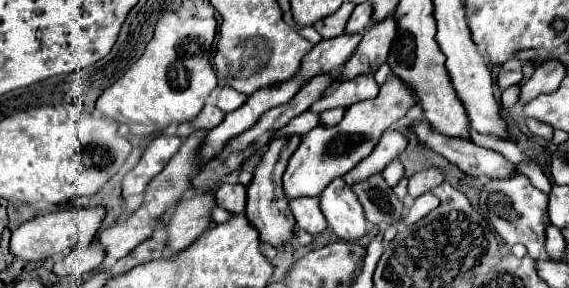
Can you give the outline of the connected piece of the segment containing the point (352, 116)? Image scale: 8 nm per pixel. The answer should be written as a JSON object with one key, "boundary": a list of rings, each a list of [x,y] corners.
{"boundary":[[[391,75],[379,89],[379,95],[375,99],[365,99],[355,105],[351,105],[345,111],[345,117],[339,125],[325,129],[315,127],[305,137],[301,137],[301,145],[289,159],[287,171],[283,175],[283,191],[291,199],[295,197],[315,197],[321,195],[325,185],[333,181],[335,177],[343,177],[351,167],[355,167],[363,157],[367,157],[375,145],[379,143],[379,137],[385,129],[389,129],[395,121],[405,117],[409,107],[417,103],[413,89],[403,83],[397,75]]]}

